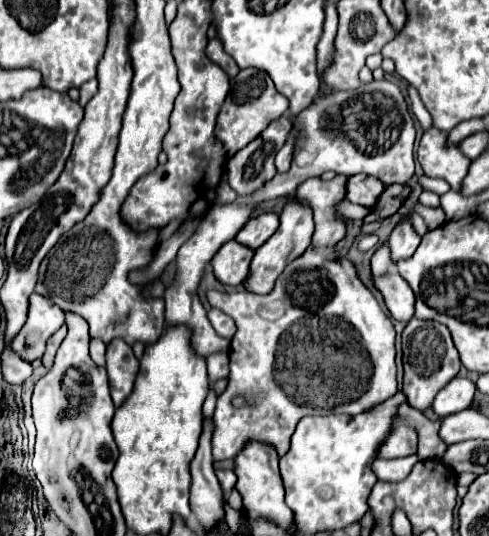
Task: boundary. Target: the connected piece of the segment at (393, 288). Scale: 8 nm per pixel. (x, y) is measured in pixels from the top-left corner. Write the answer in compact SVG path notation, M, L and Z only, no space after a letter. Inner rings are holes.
M388 272L384 276L372 278L374 288L382 294L384 304L394 316L394 320L408 322L414 316L414 292L406 286L406 280L398 272Z

